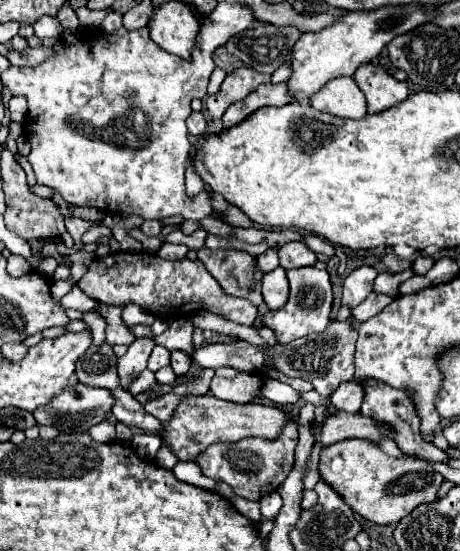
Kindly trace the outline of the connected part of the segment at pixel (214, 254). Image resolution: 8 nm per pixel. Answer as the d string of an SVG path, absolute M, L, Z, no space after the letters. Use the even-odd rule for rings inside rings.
M208 249L198 251L198 259L212 273L212 277L222 285L228 295L244 297L252 305L260 307L262 297L262 277L256 257L248 251L238 249Z

